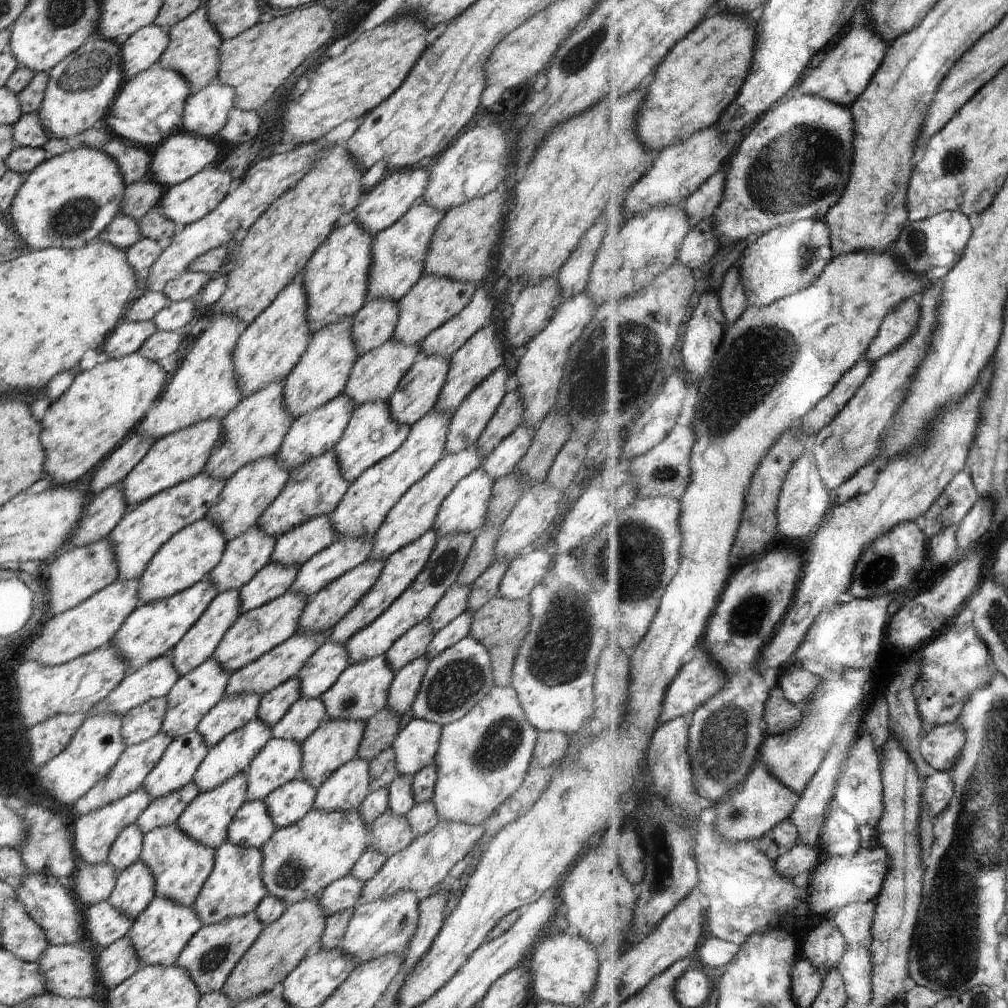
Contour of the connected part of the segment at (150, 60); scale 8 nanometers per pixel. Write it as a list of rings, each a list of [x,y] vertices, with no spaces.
[[[152,23],[120,41],[120,56],[126,78],[157,66],[160,55],[169,46],[169,33]]]

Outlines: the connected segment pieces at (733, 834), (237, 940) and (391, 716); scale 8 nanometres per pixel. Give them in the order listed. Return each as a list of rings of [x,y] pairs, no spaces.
[[[760,762],[758,770],[750,774],[744,788],[734,792],[726,802],[718,804],[718,818],[715,823],[721,830],[722,838],[736,842],[756,841],[780,822],[788,820],[794,814],[798,802],[800,796],[794,792],[794,789],[777,777],[769,764]]]
[[[255,912],[246,916],[232,917],[213,925],[204,925],[194,934],[190,942],[186,943],[175,964],[186,969],[201,995],[221,991],[228,975],[254,944],[265,926]]]
[[[388,708],[371,716],[365,722],[357,757],[371,761],[383,750],[390,749],[405,720]]]

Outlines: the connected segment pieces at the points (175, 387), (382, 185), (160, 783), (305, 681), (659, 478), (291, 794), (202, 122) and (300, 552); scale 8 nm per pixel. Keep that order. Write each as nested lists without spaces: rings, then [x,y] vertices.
[[[215,317],[209,329],[202,332],[192,350],[170,374],[160,399],[146,411],[134,432],[155,441],[204,419],[223,419],[236,407],[243,396],[235,381],[232,353],[242,328],[236,317]]]
[[[428,168],[388,172],[385,179],[381,180],[373,189],[362,193],[358,206],[354,209],[356,212],[354,222],[375,237],[380,231],[392,226],[399,218],[402,218],[402,215],[406,214],[407,210],[410,210],[410,207],[420,201],[428,179]]]
[[[196,731],[175,738],[141,787],[152,801],[184,788],[193,782],[193,776],[206,754],[206,743]]]
[[[326,640],[324,644],[318,647],[318,650],[314,651],[314,654],[310,655],[310,658],[306,659],[306,662],[295,676],[299,680],[301,696],[309,699],[318,699],[321,694],[324,694],[324,692],[331,688],[348,665],[345,644]]]
[[[676,425],[660,446],[656,445],[648,454],[643,454],[634,460],[632,472],[636,472],[638,482],[642,484],[640,494],[644,498],[670,496],[670,498],[681,499],[685,496],[693,479],[692,457],[696,446],[696,432],[696,426]]]
[[[299,777],[264,797],[266,810],[277,829],[293,825],[313,810],[317,788]]]
[[[209,84],[202,90],[195,90],[183,108],[181,130],[217,140],[232,107],[234,89],[229,86]]]
[[[329,515],[313,518],[278,538],[270,555],[270,563],[302,567],[336,539],[338,535],[331,527]]]

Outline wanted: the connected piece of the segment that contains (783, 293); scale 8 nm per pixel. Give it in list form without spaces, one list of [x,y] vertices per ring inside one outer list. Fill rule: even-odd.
[[[800,219],[789,227],[772,230],[744,254],[743,283],[751,304],[764,308],[812,286],[835,257],[833,231],[826,220]]]

